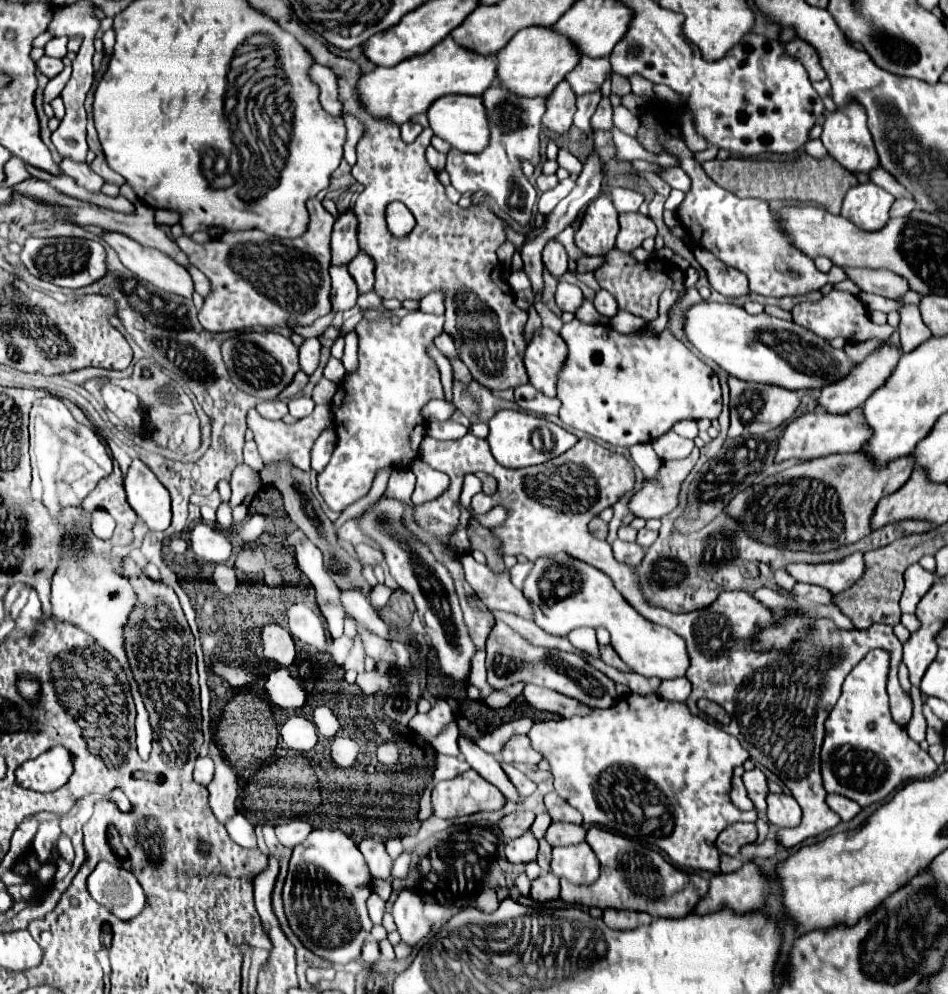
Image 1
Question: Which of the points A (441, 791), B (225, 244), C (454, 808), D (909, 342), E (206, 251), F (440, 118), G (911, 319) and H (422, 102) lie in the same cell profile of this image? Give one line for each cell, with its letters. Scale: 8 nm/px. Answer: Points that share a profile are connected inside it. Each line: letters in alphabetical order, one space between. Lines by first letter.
A C
B E
D G
F
H

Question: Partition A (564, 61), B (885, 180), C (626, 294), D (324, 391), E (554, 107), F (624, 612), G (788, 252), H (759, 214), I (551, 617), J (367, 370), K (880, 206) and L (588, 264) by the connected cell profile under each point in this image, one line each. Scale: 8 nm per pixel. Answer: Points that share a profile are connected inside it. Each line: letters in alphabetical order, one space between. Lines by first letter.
A
B
C
D
E
F I
G H
J
K
L

